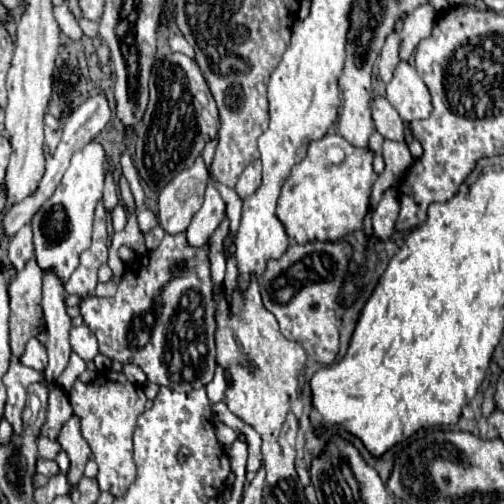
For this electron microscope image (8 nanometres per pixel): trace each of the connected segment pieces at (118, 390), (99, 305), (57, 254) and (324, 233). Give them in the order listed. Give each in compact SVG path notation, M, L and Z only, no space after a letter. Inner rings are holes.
M109 370L105 374L97 374L89 384L77 380L69 390L69 402L73 406L73 414L81 418L83 438L89 442L95 462L99 466L97 482L99 488L111 492L115 498L125 496L129 484L137 478L137 468L133 462L133 428L139 414L145 410L145 392L143 386L129 382L123 372Z
M185 232L165 234L159 248L147 254L147 268L145 256L137 258L129 268L125 268L113 298L81 298L79 310L85 324L97 336L99 352L111 360L119 360L121 364L137 364L147 374L149 382L173 388L177 392L191 392L213 380L217 322L209 268L209 244L195 248L185 240Z
M89 142L85 148L73 154L71 166L67 168L55 194L41 206L33 216L33 242L35 258L43 270L53 270L63 282L79 264L79 256L91 244L93 212L103 192L105 176L105 150L99 142Z
M329 132L321 140L309 144L307 156L293 166L277 202L277 216L283 222L287 236L297 244L305 244L313 240L339 240L351 232L363 230L371 188L377 180L373 158L375 152L371 148L353 148L353 144L337 132ZM329 146L339 146L345 152L341 164L331 164L327 160Z

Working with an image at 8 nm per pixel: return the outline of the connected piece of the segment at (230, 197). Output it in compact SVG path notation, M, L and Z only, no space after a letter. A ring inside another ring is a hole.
M213 180L213 184L217 186L217 190L221 192L221 198L227 204L227 218L231 220L231 232L235 234L237 228L239 228L239 218L241 218L241 206L243 206L243 202L241 202L241 198L237 196L237 192L233 188L227 188L227 186L223 186L223 184L219 184L215 180Z

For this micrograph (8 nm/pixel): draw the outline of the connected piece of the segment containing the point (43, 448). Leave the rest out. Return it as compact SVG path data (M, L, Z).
M41 438L41 440L39 440L39 456L45 458L45 460L53 460L53 458L57 456L59 448L61 448L61 446L59 446L57 442L51 442L49 438Z

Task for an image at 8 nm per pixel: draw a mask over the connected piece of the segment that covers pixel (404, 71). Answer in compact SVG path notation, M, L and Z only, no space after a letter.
M405 60L397 64L393 80L387 84L387 100L395 106L405 124L431 114L429 90L413 64Z

